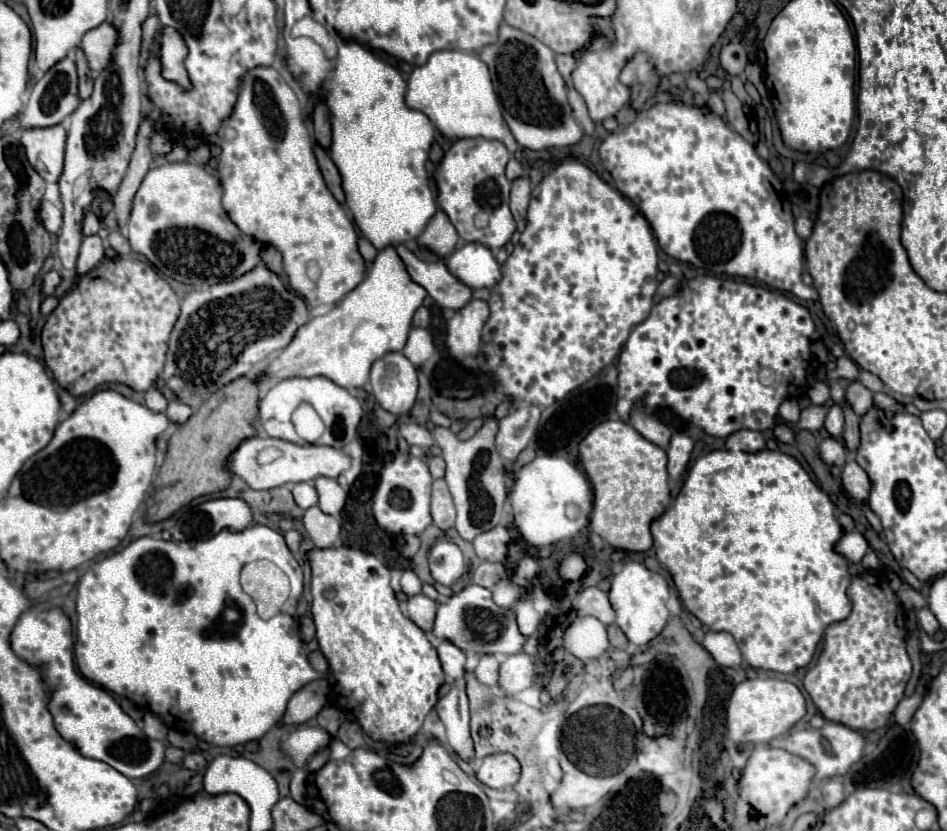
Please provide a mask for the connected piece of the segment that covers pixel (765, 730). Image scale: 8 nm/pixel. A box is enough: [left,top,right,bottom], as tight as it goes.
[727,679,807,743]

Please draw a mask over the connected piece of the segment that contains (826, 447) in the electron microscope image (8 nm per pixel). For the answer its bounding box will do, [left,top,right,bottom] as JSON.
[819,437,847,467]

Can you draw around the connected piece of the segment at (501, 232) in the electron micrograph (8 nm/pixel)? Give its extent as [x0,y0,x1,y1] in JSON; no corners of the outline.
[435,137,517,251]

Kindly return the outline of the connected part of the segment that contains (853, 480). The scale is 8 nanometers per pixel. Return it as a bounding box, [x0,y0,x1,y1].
[841,461,871,501]

